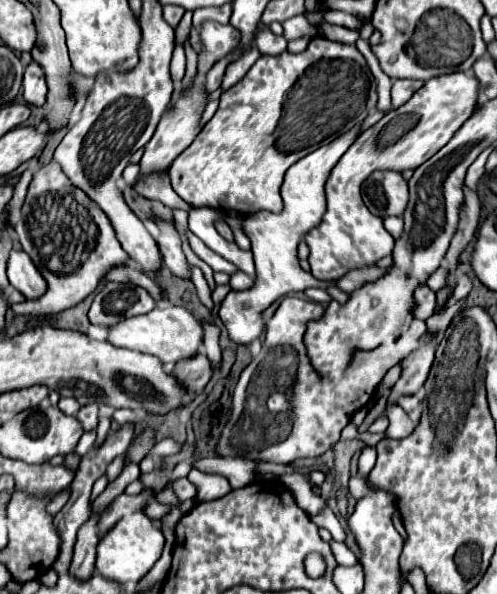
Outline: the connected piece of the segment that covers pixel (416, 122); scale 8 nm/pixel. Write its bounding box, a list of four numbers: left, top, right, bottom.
[306,72,478,280]

